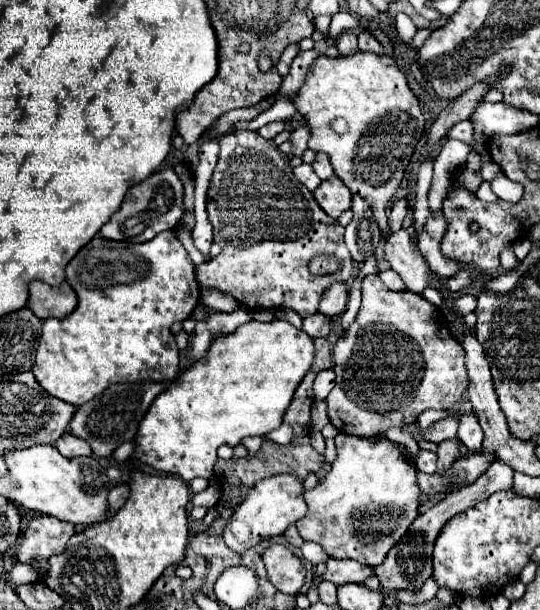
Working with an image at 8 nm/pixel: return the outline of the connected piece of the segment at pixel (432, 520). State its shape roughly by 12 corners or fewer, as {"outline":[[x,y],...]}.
{"outline":[[492,462],[474,484],[448,494],[412,522],[374,568],[382,590],[420,590],[432,548],[456,514],[498,490],[514,470]]}

